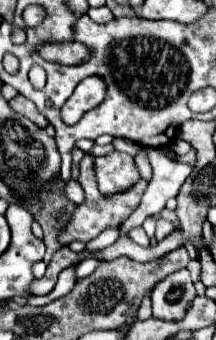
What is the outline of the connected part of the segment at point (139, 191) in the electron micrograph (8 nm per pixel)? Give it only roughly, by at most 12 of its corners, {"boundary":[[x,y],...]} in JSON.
{"boundary":[[84,154],[80,178],[86,192],[58,240],[90,242],[120,226],[138,206],[148,186],[106,198],[98,190],[94,156]]}

